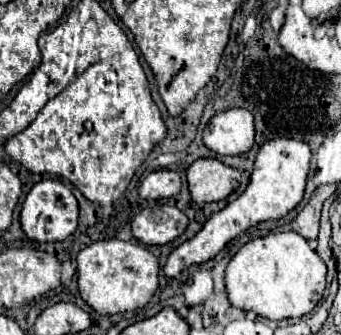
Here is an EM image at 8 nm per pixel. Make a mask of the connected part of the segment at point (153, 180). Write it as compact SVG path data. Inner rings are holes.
M157 170L151 172L139 186L139 196L145 200L159 200L179 194L179 174L173 170Z

